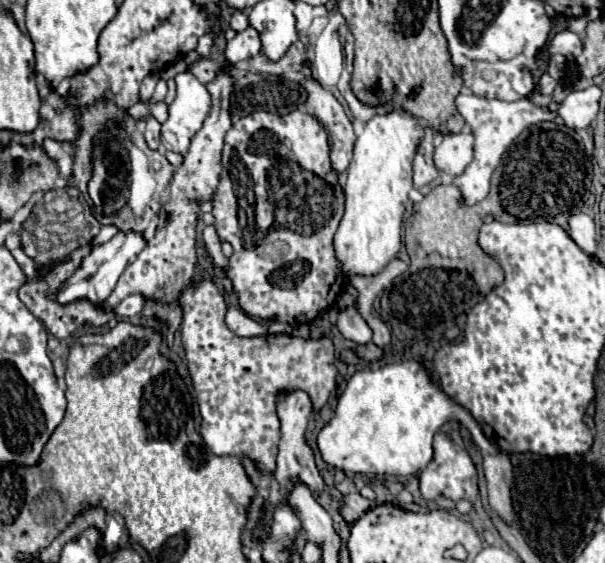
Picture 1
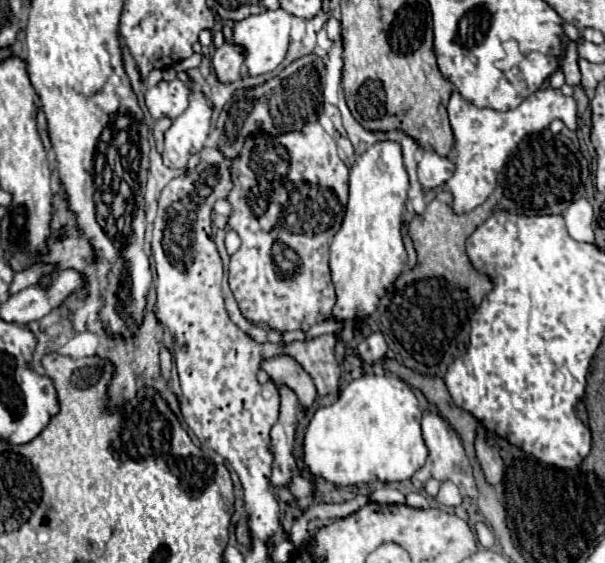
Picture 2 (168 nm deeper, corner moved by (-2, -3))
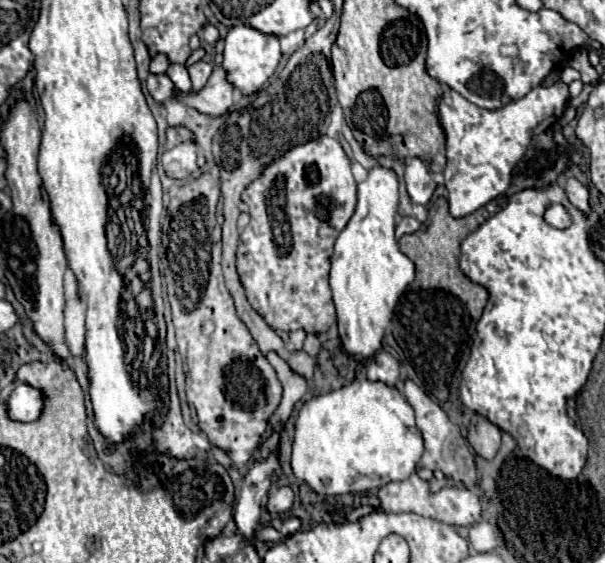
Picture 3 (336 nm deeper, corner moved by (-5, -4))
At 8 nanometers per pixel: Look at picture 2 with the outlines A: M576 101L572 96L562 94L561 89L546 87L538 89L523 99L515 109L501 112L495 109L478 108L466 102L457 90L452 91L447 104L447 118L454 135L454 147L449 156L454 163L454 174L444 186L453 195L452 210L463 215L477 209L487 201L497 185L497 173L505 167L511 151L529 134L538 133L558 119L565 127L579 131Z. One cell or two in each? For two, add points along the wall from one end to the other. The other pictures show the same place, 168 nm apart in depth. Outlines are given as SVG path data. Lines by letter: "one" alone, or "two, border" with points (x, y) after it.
A: one

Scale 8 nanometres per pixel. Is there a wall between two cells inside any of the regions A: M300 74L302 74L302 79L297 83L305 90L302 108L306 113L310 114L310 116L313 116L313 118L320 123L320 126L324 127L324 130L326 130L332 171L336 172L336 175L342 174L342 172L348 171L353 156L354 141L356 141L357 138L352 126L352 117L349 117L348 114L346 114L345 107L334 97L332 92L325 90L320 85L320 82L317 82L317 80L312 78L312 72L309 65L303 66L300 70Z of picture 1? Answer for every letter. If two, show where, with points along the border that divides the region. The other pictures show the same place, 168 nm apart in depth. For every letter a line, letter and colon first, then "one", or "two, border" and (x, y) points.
A: one

